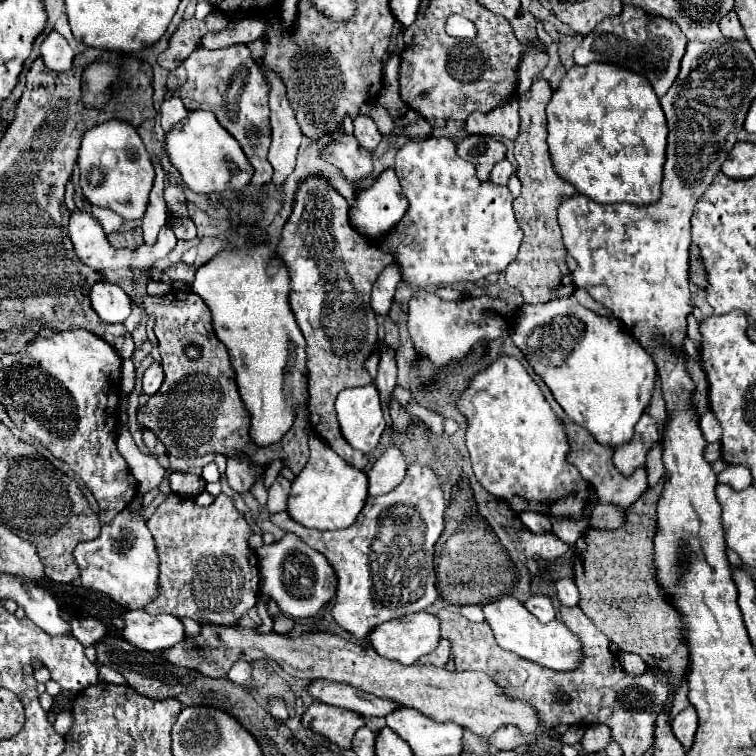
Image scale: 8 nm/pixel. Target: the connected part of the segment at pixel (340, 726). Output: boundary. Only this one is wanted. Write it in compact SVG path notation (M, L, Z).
M313 702L303 714L303 728L313 730L341 750L351 748L351 740L363 724L363 716L321 702Z

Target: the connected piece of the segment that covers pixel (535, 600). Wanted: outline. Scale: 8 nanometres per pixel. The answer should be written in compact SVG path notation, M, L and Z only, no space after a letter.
M531 594L529 600L525 602L525 608L537 616L539 622L549 622L555 618L555 608L551 604L551 600L547 596L541 596L541 594Z

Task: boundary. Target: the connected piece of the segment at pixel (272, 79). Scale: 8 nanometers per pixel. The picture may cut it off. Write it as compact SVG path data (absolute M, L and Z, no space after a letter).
M263 64L261 70L263 78L267 78L269 84L269 110L271 110L269 162L275 168L273 182L283 184L287 176L295 170L297 148L301 144L303 134L297 126L291 104L287 102L287 90L283 86L283 80L277 74L273 74L273 70L267 70Z

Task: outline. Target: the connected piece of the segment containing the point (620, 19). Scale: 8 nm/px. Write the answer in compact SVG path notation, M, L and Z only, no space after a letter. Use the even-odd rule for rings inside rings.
M625 6L619 16L599 22L599 26L595 26L595 30L587 34L575 48L573 58L581 66L587 66L591 62L605 62L631 72L639 72L649 80L655 94L663 98L663 94L667 94L679 74L679 62L683 60L685 48L687 38L683 36L679 26L675 26L675 22L659 16L649 16L633 6Z

